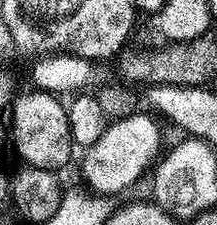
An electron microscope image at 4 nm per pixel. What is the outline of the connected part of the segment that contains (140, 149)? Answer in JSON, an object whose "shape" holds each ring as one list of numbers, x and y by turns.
{"shape":[[135,113,123,119,113,120,107,126,105,133,96,141,96,145,85,148,82,159,82,175,91,183,93,190,102,195,111,195,116,191,122,191,133,185,142,174,151,170,152,164,159,158,158,151,158,127,142,113]]}

